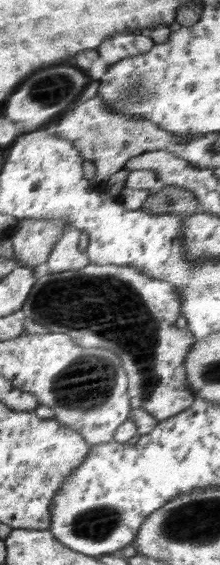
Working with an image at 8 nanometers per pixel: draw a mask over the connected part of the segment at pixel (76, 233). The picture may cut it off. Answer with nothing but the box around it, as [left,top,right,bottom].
[47,229,88,274]

